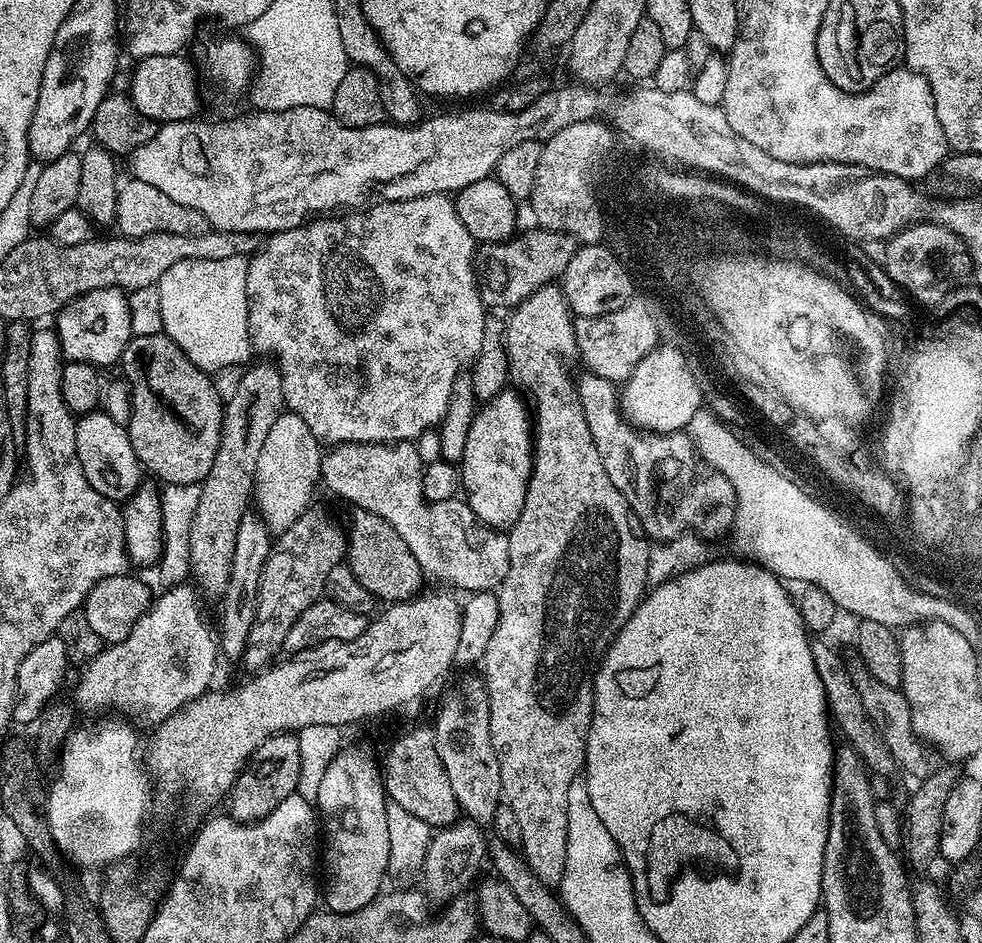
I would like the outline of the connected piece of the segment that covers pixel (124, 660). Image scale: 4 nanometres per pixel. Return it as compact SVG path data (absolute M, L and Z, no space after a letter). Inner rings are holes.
M188 582L169 587L160 593L140 615L128 637L117 644L107 645L81 671L84 673L76 684L75 700L80 708L82 706L88 712L108 708L111 704L117 704L120 708L145 708L152 722L159 722L174 715L178 709L185 708L191 700L198 699L213 687L212 675L216 672L218 657L218 632L213 625L212 628L208 625L204 617L204 608L200 605L201 593Z

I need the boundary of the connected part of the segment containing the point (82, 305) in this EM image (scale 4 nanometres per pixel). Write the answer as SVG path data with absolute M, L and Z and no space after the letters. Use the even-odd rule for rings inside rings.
M103 288L90 290L61 308L54 317L54 331L65 361L95 364L101 370L115 360L117 363L134 335L132 308L127 299L129 297L121 289Z

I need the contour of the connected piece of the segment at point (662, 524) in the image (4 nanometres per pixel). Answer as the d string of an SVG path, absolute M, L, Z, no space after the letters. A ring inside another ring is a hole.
M600 376L579 377L576 392L586 414L586 426L590 426L590 438L594 438L594 446L598 446L598 458L602 458L610 482L614 482L622 498L626 498L649 541L678 540L693 532L711 542L733 531L738 515L734 486L730 486L721 472L705 467L687 431L637 430L622 411L617 385Z

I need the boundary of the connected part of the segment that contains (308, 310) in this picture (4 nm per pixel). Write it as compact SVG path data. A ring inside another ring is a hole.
M431 192L429 196L419 196L409 200L386 200L383 202L373 203L363 210L352 210L347 214L328 214L323 218L312 218L307 222L300 224L296 228L291 228L285 232L273 232L267 237L264 247L256 253L255 256L248 260L248 273L246 274L246 290L248 291L248 336L252 339L253 349L257 353L265 352L265 357L274 358L274 363L280 369L282 386L284 387L284 402L287 411L298 414L306 426L310 426L310 434L319 440L321 445L335 446L337 444L402 444L405 442L415 442L424 432L433 431L444 419L446 408L450 406L450 396L454 390L454 382L462 375L462 370L467 369L476 362L476 356L482 350L483 330L486 321L486 306L480 297L480 286L476 278L476 250L478 242L462 226L462 218L458 218L458 210L454 203L453 197L448 194Z

